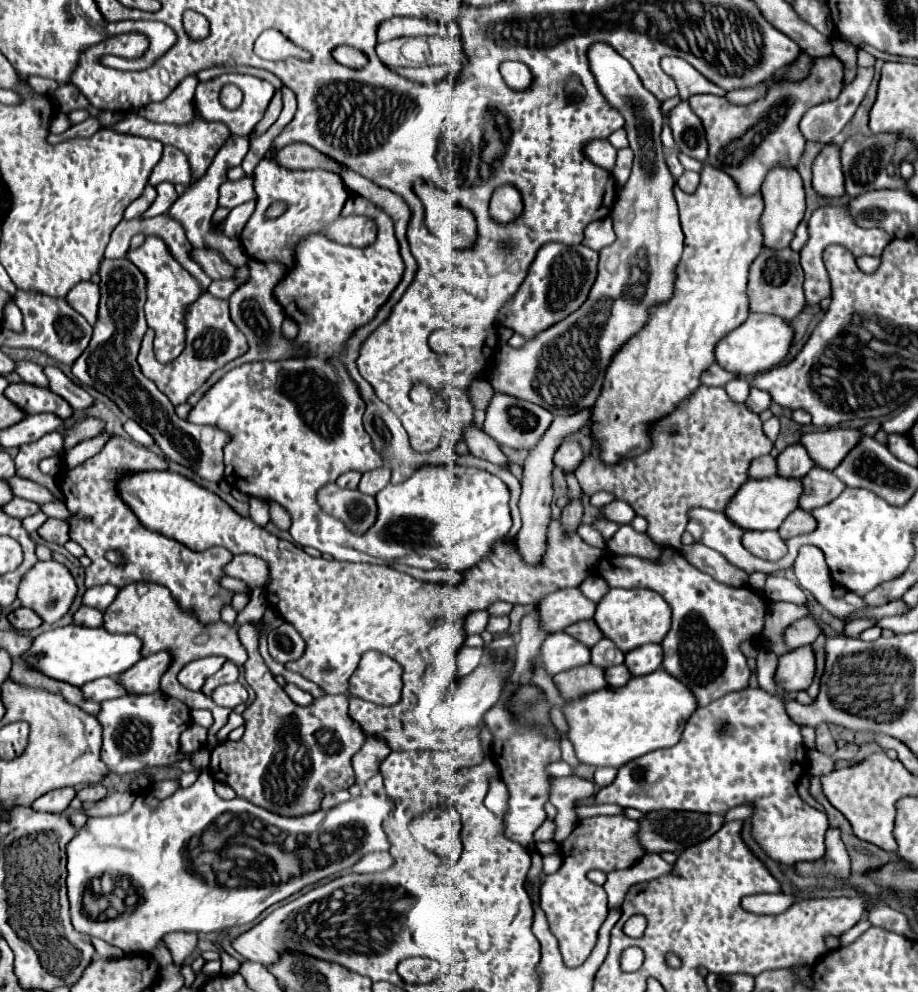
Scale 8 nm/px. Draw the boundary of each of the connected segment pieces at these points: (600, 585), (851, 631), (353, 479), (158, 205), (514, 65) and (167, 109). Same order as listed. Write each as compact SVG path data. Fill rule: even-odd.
M588 576L580 586L578 586L578 590L588 598L588 600L592 600L594 604L598 604L600 600L602 600L602 596L610 590L608 586L606 586L606 582L600 578L600 576Z
M866 618L854 620L854 622L848 622L848 624L844 626L842 634L844 634L844 636L858 636L862 630L866 630L866 628L874 626L874 624L876 624L876 620L866 620Z
M346 472L346 474L342 474L342 476L336 480L336 484L338 484L340 488L358 488L360 476L362 476L362 474L358 474L358 472Z
M170 182L158 184L156 190L158 190L158 198L156 198L154 204L142 214L142 218L150 218L150 216L164 214L164 212L174 204L174 200L178 198L178 194L176 194L176 190L174 190L174 184L170 184Z
M502 62L500 74L502 74L504 82L514 90L526 90L532 82L530 70L522 62Z
M195 75L188 76L174 88L174 92L156 104L141 107L138 114L148 116L154 122L168 122L168 124L188 124L194 118L194 94L199 81Z

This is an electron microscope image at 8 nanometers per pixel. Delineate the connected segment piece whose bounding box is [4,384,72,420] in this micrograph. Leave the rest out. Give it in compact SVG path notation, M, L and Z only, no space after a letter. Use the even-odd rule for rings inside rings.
M10 384L4 396L26 414L48 412L48 414L56 414L62 420L68 420L72 416L70 404L66 404L66 400L54 396L54 392L46 388L34 388L30 384Z

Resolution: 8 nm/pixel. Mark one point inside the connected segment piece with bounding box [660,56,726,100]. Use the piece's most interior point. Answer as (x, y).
(689, 81)

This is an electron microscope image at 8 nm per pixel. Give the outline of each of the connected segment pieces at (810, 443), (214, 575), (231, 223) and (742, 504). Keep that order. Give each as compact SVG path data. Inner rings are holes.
M836 428L822 432L808 432L800 438L800 444L806 448L816 466L834 470L842 458L858 444L860 432L852 428Z
M114 438L102 448L98 456L92 456L76 470L66 470L62 466L56 476L56 480L62 478L58 484L66 496L66 506L72 514L68 518L70 540L80 544L86 556L92 560L84 576L86 588L98 584L112 584L116 588L122 588L132 582L156 582L166 586L178 606L186 612L192 612L202 624L220 622L222 608L230 606L234 596L232 590L220 586L220 578L226 576L224 566L234 558L234 554L222 546L194 552L176 540L144 528L114 492L114 482L120 474L138 470L166 470L166 462L158 454L134 444L132 440ZM116 548L120 548L128 556L130 564L126 564L124 568L116 568L114 564L104 560L104 554Z
M253 200L231 210L228 218L226 218L226 222L224 222L224 234L228 238L238 238L240 232L244 230L244 226L246 226L246 222L250 220L255 207L256 201Z
M772 476L766 480L748 480L744 482L738 492L730 498L724 514L732 524L742 528L744 532L764 532L764 530L776 530L784 518L798 508L798 496L802 492L800 480L794 478L782 478L782 476Z

